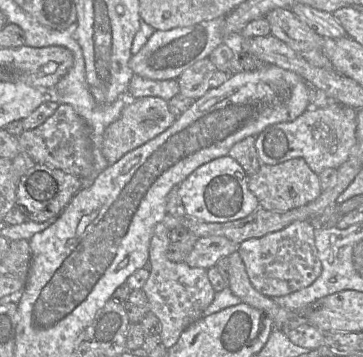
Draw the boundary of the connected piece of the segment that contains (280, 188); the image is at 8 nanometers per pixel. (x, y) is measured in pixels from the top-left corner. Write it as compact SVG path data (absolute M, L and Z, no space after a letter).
M292 158L275 165L262 164L257 173L248 176L248 187L250 191L257 197L259 207L270 211L287 211L303 206L318 198L322 192L318 174L310 169L303 158Z

